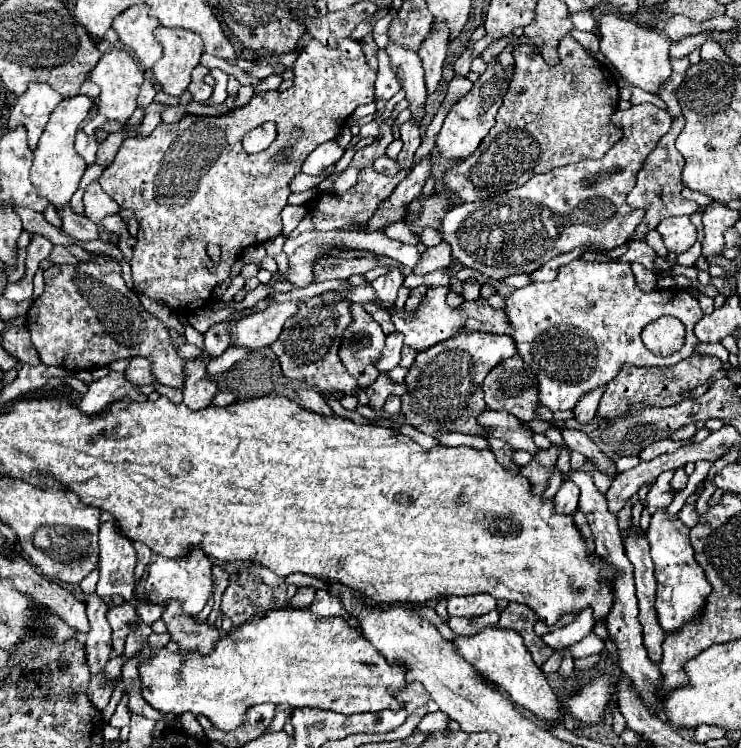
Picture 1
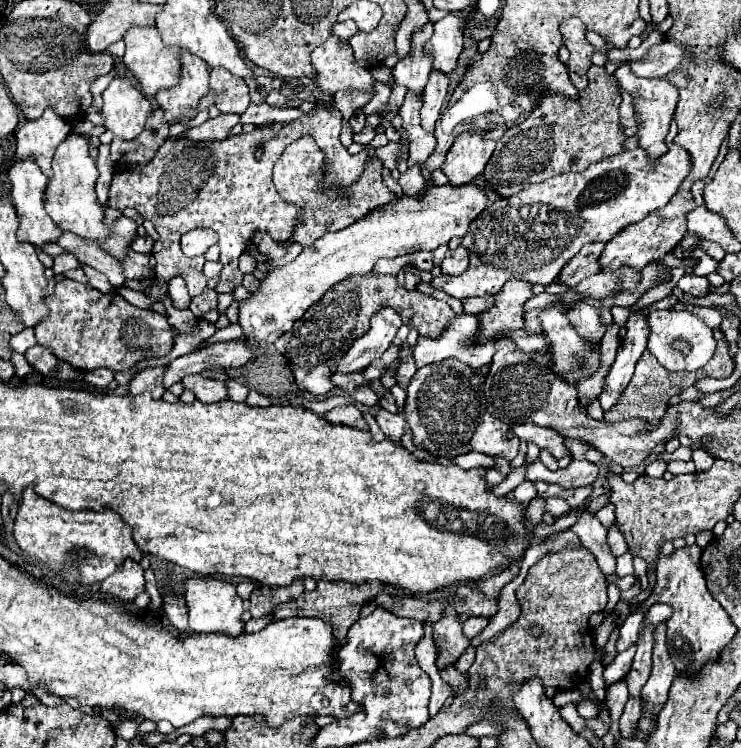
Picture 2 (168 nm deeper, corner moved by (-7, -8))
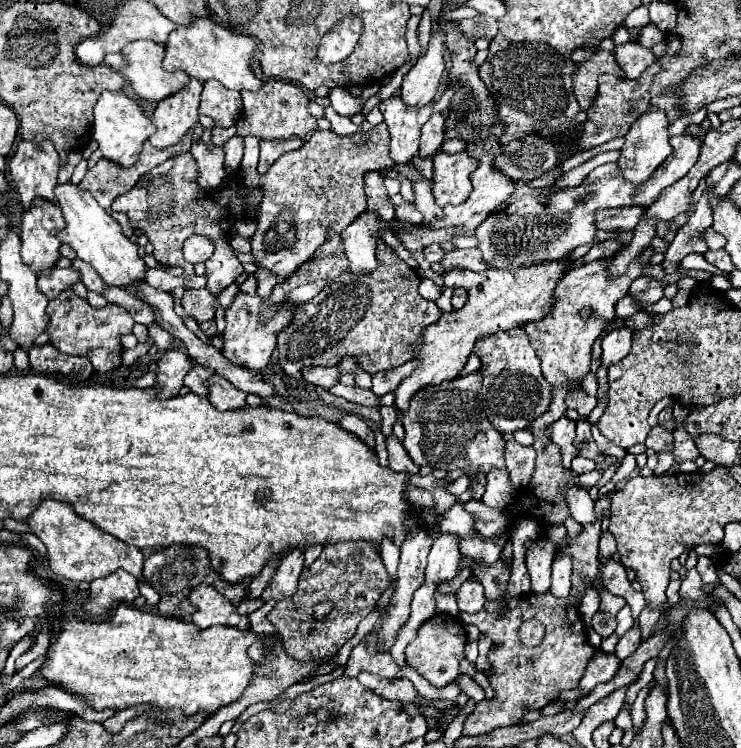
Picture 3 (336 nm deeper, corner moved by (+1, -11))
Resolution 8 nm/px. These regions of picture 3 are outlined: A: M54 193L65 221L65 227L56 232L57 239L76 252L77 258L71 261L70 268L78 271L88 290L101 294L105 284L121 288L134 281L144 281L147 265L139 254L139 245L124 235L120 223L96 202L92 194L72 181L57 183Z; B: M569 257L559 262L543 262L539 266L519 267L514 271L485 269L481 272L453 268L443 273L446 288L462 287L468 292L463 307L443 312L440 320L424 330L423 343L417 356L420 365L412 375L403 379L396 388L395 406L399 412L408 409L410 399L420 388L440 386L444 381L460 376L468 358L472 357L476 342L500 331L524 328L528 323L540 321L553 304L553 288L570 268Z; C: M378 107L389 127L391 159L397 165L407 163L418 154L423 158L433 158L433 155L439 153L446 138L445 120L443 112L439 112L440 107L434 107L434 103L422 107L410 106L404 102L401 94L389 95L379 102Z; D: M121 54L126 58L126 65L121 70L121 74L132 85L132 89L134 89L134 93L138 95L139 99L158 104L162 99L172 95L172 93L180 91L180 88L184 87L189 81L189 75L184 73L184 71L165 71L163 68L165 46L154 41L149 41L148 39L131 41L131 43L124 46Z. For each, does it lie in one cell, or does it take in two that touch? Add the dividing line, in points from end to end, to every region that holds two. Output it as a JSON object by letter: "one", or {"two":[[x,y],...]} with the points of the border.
{"A":{"two":[[77,258],[87,262],[104,284]]},"B":"one","C":{"two":[[438,112],[435,111],[420,128],[418,137],[419,153]]},"D":"one"}

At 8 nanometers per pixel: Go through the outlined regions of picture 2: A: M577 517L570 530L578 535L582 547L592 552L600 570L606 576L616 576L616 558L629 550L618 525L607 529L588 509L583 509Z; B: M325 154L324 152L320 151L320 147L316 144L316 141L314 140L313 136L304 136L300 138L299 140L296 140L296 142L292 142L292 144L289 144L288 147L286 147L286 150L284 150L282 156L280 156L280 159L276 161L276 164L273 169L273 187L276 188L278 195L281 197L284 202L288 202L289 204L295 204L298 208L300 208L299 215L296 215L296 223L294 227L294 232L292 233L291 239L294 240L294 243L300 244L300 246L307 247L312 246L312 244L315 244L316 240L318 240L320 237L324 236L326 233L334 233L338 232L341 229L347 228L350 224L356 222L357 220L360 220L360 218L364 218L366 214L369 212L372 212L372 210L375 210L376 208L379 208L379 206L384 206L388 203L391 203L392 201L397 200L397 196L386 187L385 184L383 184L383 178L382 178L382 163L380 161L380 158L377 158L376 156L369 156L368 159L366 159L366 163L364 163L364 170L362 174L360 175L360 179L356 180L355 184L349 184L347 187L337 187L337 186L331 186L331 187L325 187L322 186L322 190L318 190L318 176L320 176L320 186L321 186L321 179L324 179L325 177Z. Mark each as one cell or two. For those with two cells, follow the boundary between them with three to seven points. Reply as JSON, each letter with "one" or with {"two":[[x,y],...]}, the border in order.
{"A":{"two":[[608,529],[606,541],[610,551],[616,557]]},"B":"one"}

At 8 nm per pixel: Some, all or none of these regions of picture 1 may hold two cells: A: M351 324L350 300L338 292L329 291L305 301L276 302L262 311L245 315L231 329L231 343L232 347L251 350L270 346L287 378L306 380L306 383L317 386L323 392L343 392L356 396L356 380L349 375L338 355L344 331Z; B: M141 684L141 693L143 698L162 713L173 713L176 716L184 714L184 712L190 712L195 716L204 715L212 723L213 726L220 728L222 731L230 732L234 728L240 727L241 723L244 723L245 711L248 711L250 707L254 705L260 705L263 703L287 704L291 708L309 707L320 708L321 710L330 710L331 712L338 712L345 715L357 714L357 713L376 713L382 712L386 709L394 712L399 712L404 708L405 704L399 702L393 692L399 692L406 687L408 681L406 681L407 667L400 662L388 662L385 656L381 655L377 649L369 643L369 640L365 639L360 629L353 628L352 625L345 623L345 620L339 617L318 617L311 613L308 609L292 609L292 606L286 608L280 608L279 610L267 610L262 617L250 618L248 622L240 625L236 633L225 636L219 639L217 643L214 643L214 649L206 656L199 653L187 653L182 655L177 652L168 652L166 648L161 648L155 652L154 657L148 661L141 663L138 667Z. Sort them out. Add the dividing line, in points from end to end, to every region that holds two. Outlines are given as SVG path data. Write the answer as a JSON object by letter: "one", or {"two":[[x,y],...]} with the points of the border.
{"A":{"two":[[301,301],[297,312],[284,322],[280,334],[270,345]]},"B":"one"}

